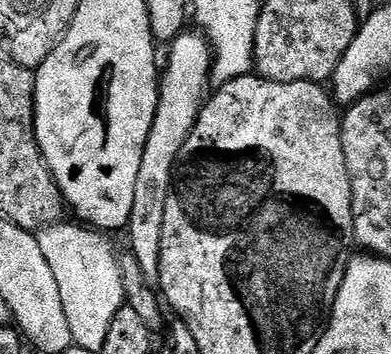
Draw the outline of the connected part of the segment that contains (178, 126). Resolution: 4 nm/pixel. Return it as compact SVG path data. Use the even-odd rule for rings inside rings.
M185 32L170 44L168 67L163 67L160 78L160 103L142 152L142 164L138 168L138 181L134 184L134 209L126 227L131 253L136 255L142 272L153 280L160 276L160 253L162 252L162 223L166 217L166 200L170 200L172 173L182 144L190 136L200 115L200 108L206 101L204 89L210 86L212 73L212 45L203 33Z

